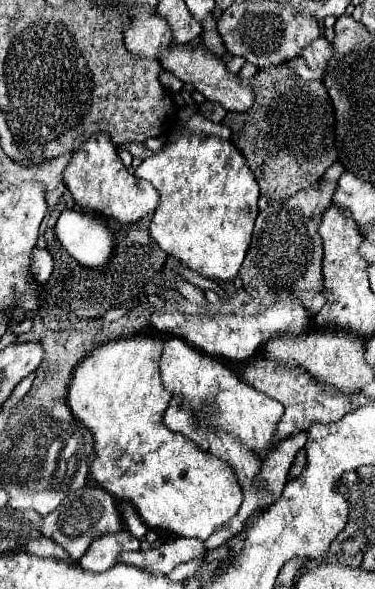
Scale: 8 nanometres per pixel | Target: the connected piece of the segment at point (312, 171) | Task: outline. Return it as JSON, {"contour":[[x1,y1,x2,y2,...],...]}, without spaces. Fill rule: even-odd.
{"contour":[[288,64,258,70,250,80,250,88,254,90,254,106,244,114,228,112,222,124,232,130,230,140,244,154,248,168,256,176,260,194,270,202,276,202,316,184,322,174,336,162,338,152,334,144,334,108,322,80,302,80]]}

